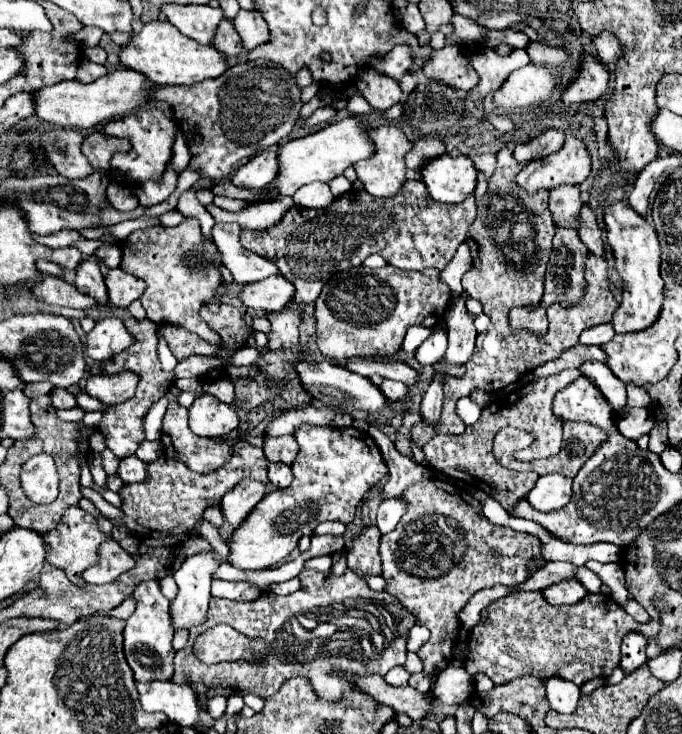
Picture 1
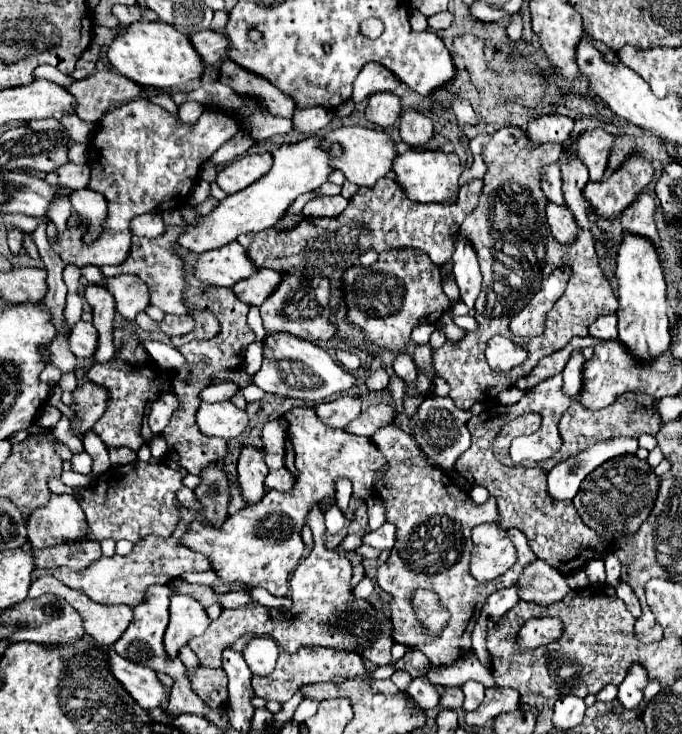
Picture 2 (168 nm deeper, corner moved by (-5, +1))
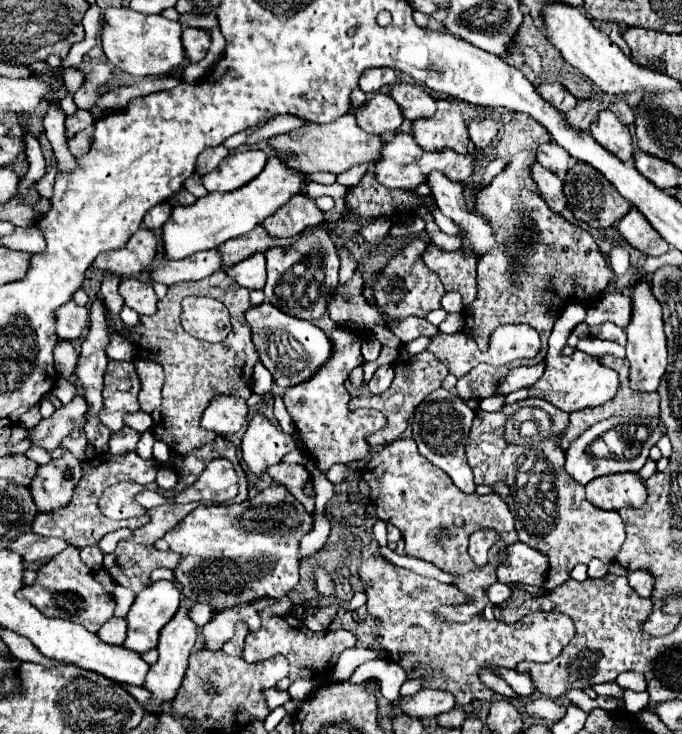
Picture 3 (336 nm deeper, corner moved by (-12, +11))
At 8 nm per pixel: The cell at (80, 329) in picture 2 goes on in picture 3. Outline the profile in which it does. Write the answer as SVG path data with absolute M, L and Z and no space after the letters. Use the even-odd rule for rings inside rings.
M68 301L68 305L62 305L56 311L56 335L60 339L78 339L82 337L84 329L88 327L88 309L78 307L74 301Z

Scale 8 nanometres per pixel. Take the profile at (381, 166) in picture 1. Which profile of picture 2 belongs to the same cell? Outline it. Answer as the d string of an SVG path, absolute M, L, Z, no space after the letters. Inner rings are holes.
M359 125L339 127L339 129L333 129L331 133L327 133L321 139L319 147L323 151L329 151L335 143L341 147L341 155L337 155L335 159L329 159L329 165L333 169L341 171L345 175L345 181L351 181L355 185L373 185L377 179L389 175L393 159L397 157L393 139L381 129L365 129L365 127L359 127Z

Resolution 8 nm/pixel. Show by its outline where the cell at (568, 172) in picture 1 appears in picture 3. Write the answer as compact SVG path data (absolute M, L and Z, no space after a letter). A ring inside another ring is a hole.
M608 109L602 111L600 117L592 123L592 129L596 129L596 141L620 161L628 161L632 157L630 129L622 125L614 113Z

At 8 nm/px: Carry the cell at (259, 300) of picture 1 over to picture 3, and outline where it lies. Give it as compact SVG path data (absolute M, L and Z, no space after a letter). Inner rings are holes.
M256 253L254 257L240 261L240 265L228 267L226 273L246 289L264 289L266 283L266 257L264 253Z

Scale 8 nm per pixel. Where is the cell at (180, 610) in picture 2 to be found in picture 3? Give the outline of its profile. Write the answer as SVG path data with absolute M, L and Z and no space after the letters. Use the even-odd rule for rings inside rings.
M180 607L178 613L172 617L172 621L160 631L160 645L158 645L158 661L150 667L148 671L148 677L146 677L146 683L144 687L148 691L152 691L152 699L148 703L144 703L144 709L150 711L150 713L160 713L160 705L164 701L172 701L178 687L180 687L180 681L184 677L184 671L186 671L186 665L188 665L188 655L194 647L194 641L196 641L196 635L198 635L198 625L190 619L188 615L188 607Z

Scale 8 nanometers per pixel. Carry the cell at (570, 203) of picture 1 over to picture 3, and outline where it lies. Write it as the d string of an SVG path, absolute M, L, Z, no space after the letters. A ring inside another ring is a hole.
M550 141L548 145L542 145L538 149L538 163L546 169L550 169L552 173L556 173L558 177L566 177L568 173L568 163L572 161L570 153L566 149L560 149L560 145L556 145L554 141Z

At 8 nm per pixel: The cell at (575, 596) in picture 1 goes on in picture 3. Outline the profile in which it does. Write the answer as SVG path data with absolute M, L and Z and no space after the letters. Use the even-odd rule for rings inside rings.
M526 543L510 545L504 551L504 563L498 569L498 581L506 585L544 587L548 577L548 557Z

